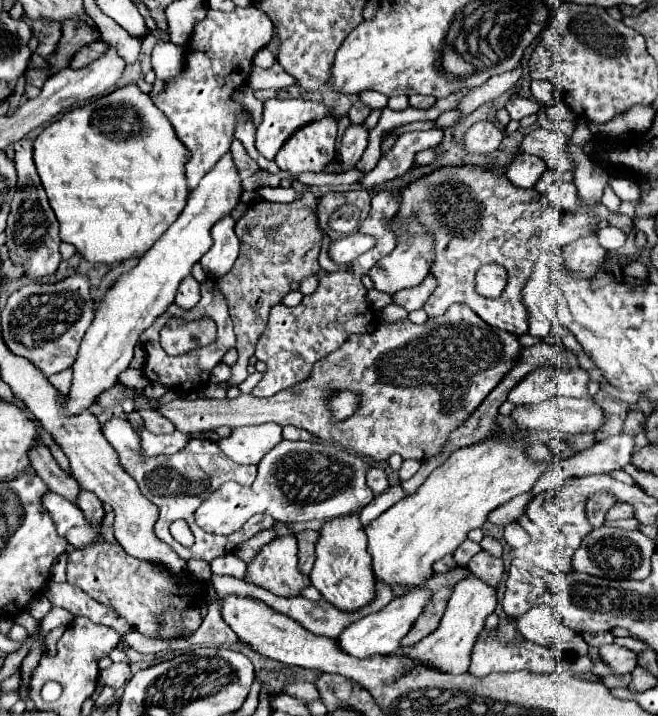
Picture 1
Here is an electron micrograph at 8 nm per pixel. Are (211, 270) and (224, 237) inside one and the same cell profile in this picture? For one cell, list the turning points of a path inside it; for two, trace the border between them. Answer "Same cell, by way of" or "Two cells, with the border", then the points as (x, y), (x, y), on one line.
Same cell, by way of (217, 250)

